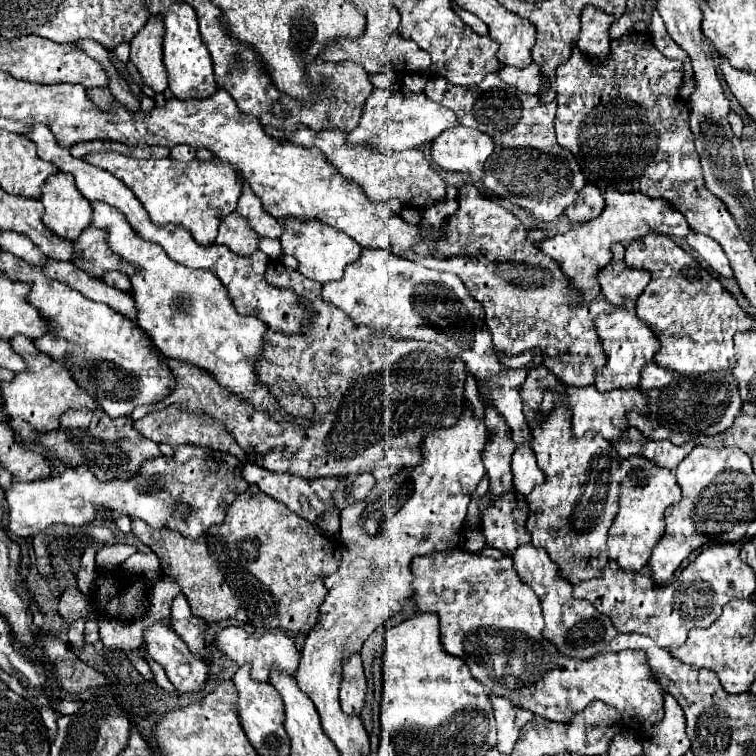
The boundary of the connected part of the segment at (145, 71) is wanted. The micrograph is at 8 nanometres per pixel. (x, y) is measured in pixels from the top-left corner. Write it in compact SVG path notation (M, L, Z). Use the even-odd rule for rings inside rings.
M149 17L145 27L131 41L131 63L137 67L143 83L155 93L163 93L169 85L167 69L161 59L163 25L159 17Z

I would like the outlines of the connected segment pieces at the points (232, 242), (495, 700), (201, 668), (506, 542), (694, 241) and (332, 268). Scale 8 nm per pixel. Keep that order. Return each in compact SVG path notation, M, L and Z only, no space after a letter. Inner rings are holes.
M237 211L229 213L221 225L219 225L219 235L215 239L215 243L227 245L233 253L241 255L241 257L249 257L255 251L259 251L259 235L249 227L247 219L243 215L239 215Z
M491 697L491 703L497 721L497 749L501 753L511 753L521 727L533 717L533 713L505 701L505 697Z
M155 621L143 631L149 655L165 669L177 691L199 691L207 681L207 665L195 657L185 641L163 621Z
M515 491L505 493L505 497L493 497L485 493L479 507L485 513L483 535L487 539L487 545L503 551L505 555L511 555L519 545L531 541L525 531L527 503L523 495ZM489 499L495 501L493 507L487 507Z
M689 233L687 235L687 243L691 249L695 249L701 259L719 275L719 277L725 277L725 279L731 279L733 277L733 269L723 253L723 249L711 239L711 237L705 237L701 233Z
M283 219L283 221L285 221L285 237L281 237L283 251L299 261L299 271L309 279L315 279L319 283L341 279L345 267L361 257L361 247L335 227L329 227L319 221L299 221L299 219Z

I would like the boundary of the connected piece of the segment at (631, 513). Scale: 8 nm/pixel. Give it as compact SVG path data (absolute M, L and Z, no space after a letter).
M627 457L621 461L621 467L633 469L627 471L619 487L619 513L607 533L609 559L621 565L621 569L639 571L647 565L655 541L663 535L663 511L667 505L673 505L681 499L681 489L673 477L673 471L657 467L651 461L645 461L645 457Z

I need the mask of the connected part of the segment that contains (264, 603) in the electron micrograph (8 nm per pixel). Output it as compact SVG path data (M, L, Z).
M249 485L245 493L237 495L237 499L227 507L225 521L213 527L213 535L189 539L175 529L153 529L139 519L131 521L131 531L141 543L153 549L153 553L159 557L161 575L173 579L181 587L193 613L209 623L235 619L239 623L263 629L281 627L309 633L317 623L319 605L327 595L323 577L335 573L341 565L341 553L335 541L321 537L321 533L309 521L299 517L285 503L265 495L261 489L257 489L257 485Z

